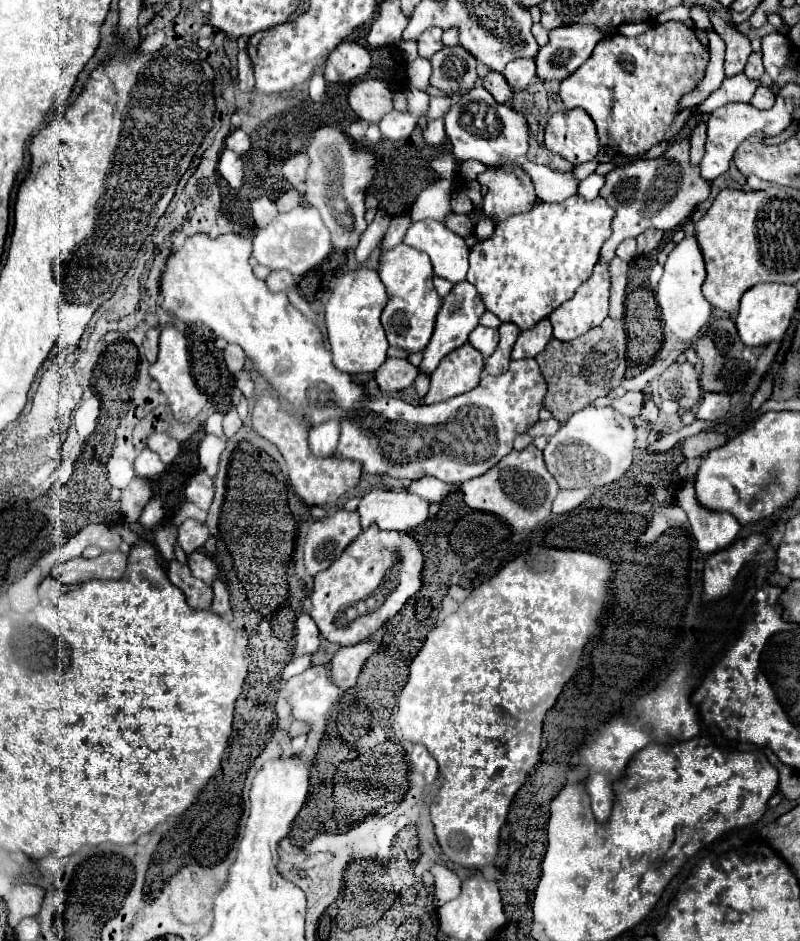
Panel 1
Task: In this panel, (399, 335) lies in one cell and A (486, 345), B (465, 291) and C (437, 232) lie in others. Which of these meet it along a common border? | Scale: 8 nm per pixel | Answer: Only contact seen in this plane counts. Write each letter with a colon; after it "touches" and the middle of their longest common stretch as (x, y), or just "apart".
A: apart
B: touches (434, 324)
C: touches (421, 252)

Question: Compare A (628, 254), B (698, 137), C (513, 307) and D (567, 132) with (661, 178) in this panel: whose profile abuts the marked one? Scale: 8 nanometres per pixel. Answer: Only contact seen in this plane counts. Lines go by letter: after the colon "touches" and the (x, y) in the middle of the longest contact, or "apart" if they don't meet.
A: touches (622, 242)
B: touches (689, 155)
C: touches (610, 223)
D: apart

